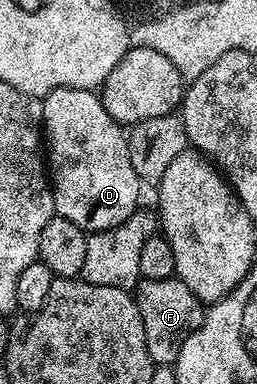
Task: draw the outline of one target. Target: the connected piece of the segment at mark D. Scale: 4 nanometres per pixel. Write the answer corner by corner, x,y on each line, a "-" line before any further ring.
57,88
42,100
44,152
48,157
48,179
54,190
54,211
76,222
87,234
117,228
135,212
138,205
140,181
132,170
130,146
123,125
117,124
104,110
102,97
88,88

